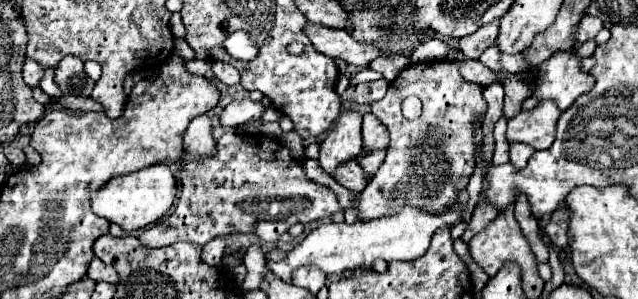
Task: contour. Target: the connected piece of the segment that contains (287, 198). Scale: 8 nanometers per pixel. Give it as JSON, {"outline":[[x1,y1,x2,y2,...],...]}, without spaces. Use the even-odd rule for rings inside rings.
{"outline":[[226,133,216,143,216,155,212,157,196,157,188,161,180,171,180,197,176,209,160,219,160,225,154,223,146,227,138,241,142,247,158,249,168,247,178,241,192,241,196,245,204,245,214,237,228,233,252,233,266,243,276,243,282,233,290,229,294,223,312,223,324,215,332,215,334,211,342,211,336,203,336,195,324,185,310,181,300,163,292,159,284,145,274,151,274,139,254,133]]}

